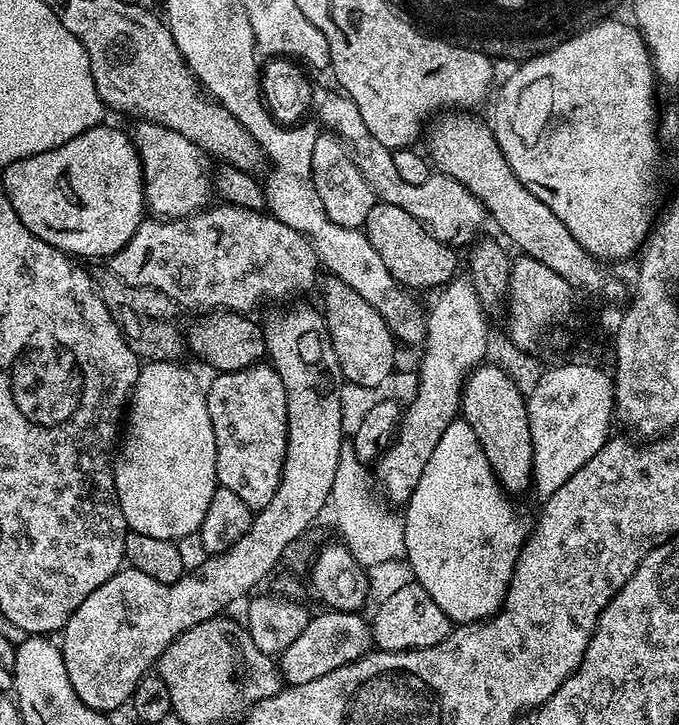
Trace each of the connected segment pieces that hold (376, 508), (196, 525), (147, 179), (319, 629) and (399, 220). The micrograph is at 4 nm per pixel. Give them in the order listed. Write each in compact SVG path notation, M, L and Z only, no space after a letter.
M345 442L338 458L338 471L334 474L330 512L336 515L339 539L350 550L353 558L367 570L378 562L399 560L404 556L404 522L399 511L391 512L387 503L381 504L368 485L370 474L355 456L351 443Z
M154 360L141 367L138 382L132 387L132 395L126 405L126 423L114 460L116 501L120 503L125 525L138 534L150 534L150 538L177 542L183 541L183 536L195 537L199 533L210 498L214 498L214 490L218 487L216 443L208 398L195 374L187 372L182 365L170 360Z
M147 122L137 123L136 129L131 129L130 135L132 143L136 145L136 152L140 156L140 165L142 166L142 174L144 175L144 203L147 211L156 218L175 218L178 216L191 216L193 212L201 211L209 207L211 196L214 196L214 180L210 175L210 168L208 172L209 159L206 154L198 146L194 146L194 142L190 142L190 138L186 138L182 134L178 134L178 130L170 130L166 126L158 126L157 124L149 124Z
M331 610L321 611L321 616L313 615L309 619L308 625L286 646L286 650L279 653L278 667L282 673L283 679L289 685L301 684L302 682L314 682L314 678L322 678L322 674L330 674L330 670L338 670L338 666L346 666L358 658L368 655L373 647L372 629L367 619L363 620L360 612L334 612Z
M378 202L370 210L362 230L370 238L370 246L374 246L374 250L378 250L378 255L381 256L382 262L386 262L386 270L390 270L390 274L396 279L396 283L405 289L434 288L433 290L436 290L447 284L449 280L457 275L457 249L433 236L425 226L420 224L418 218L412 217L399 206Z

